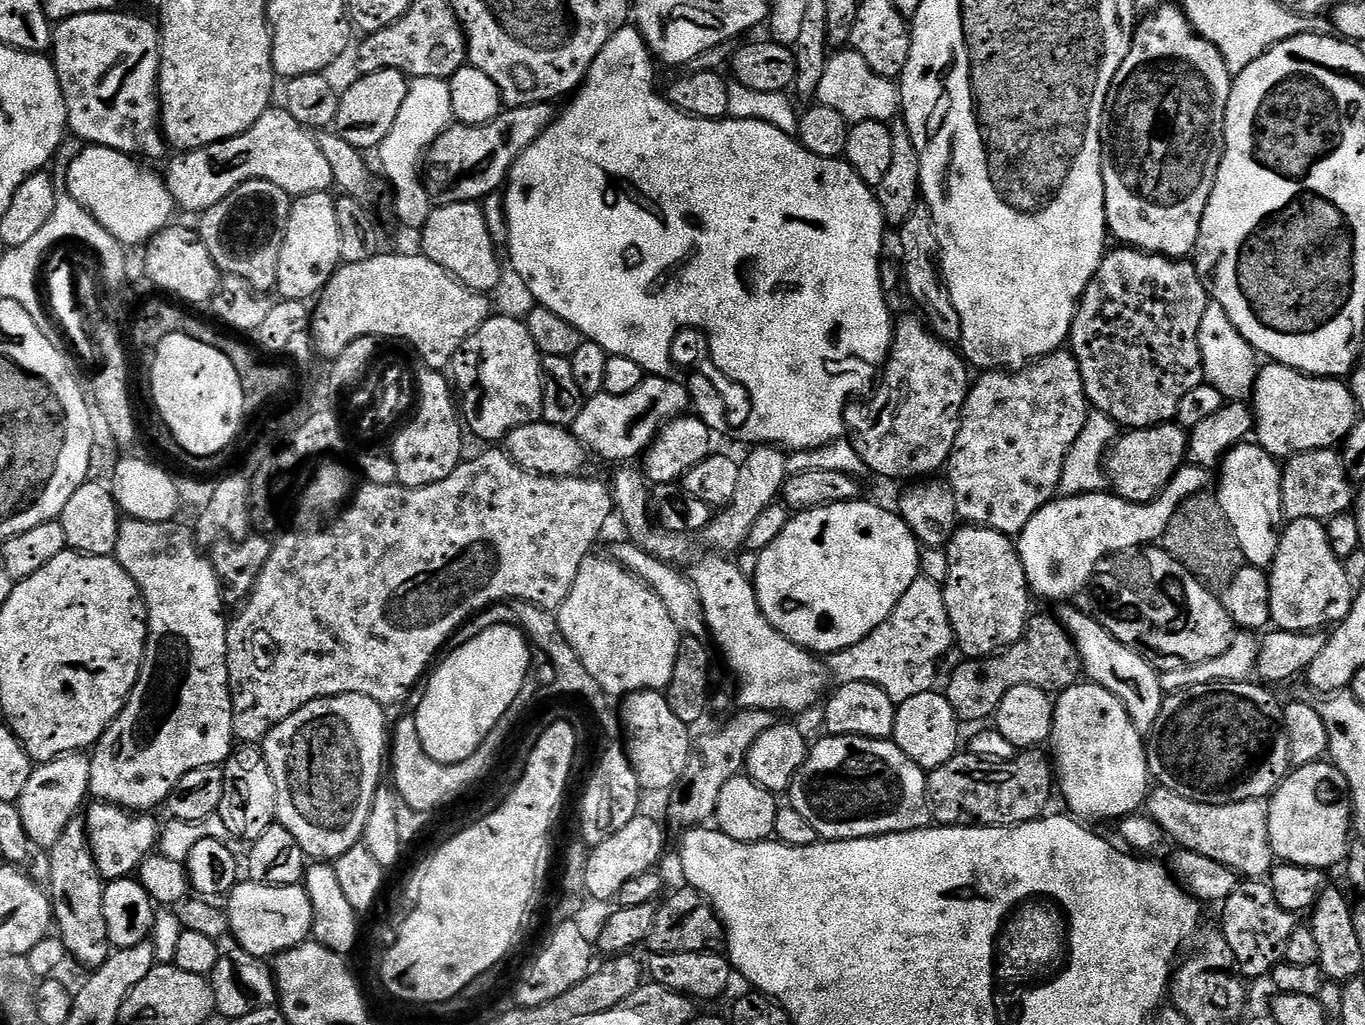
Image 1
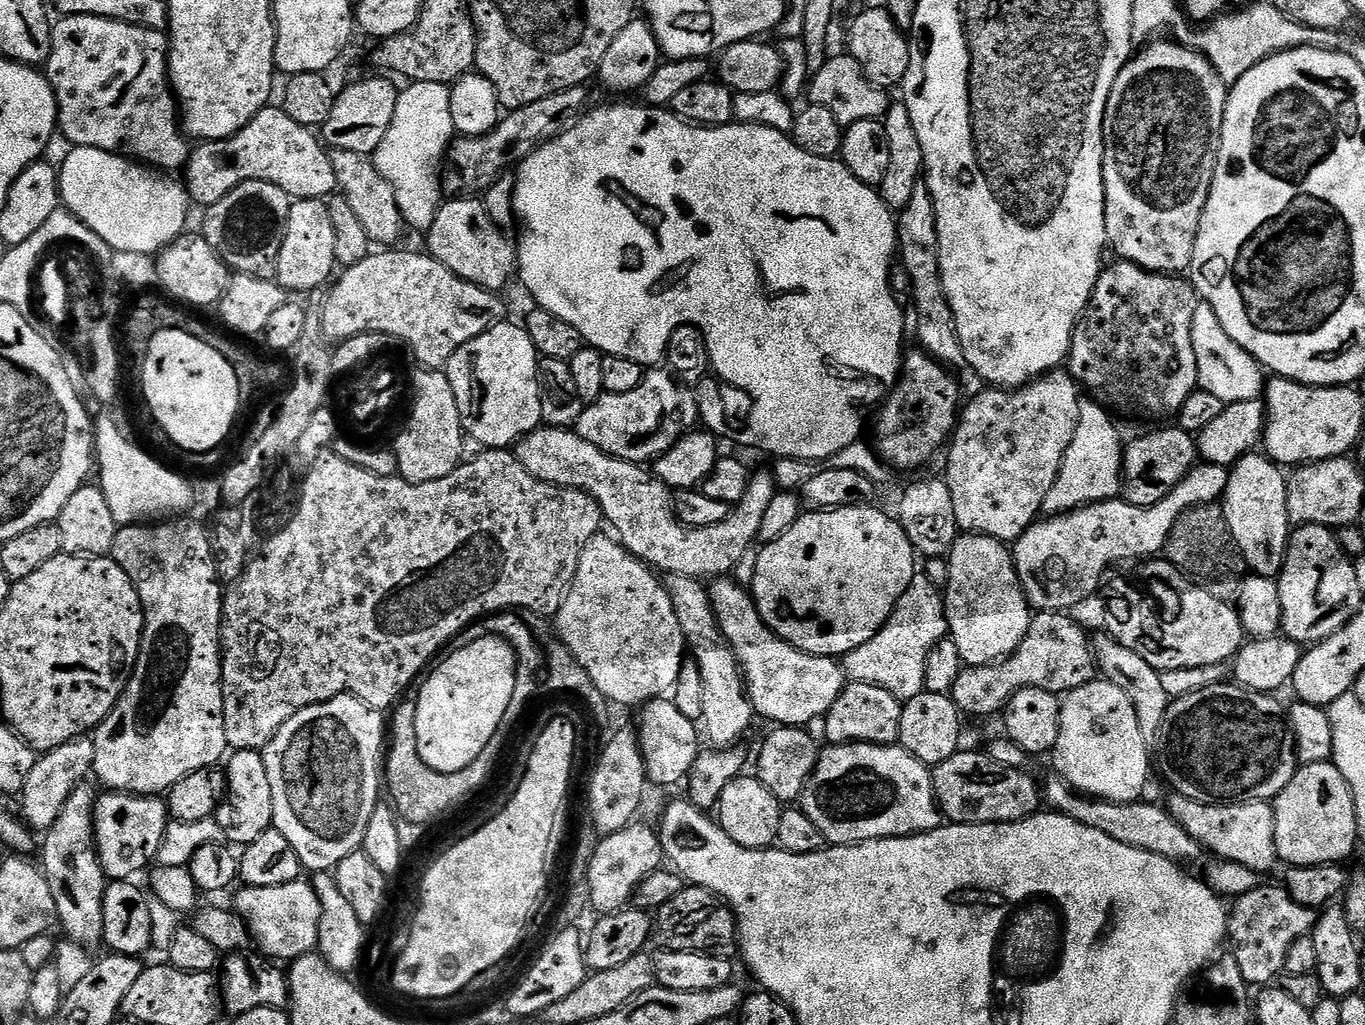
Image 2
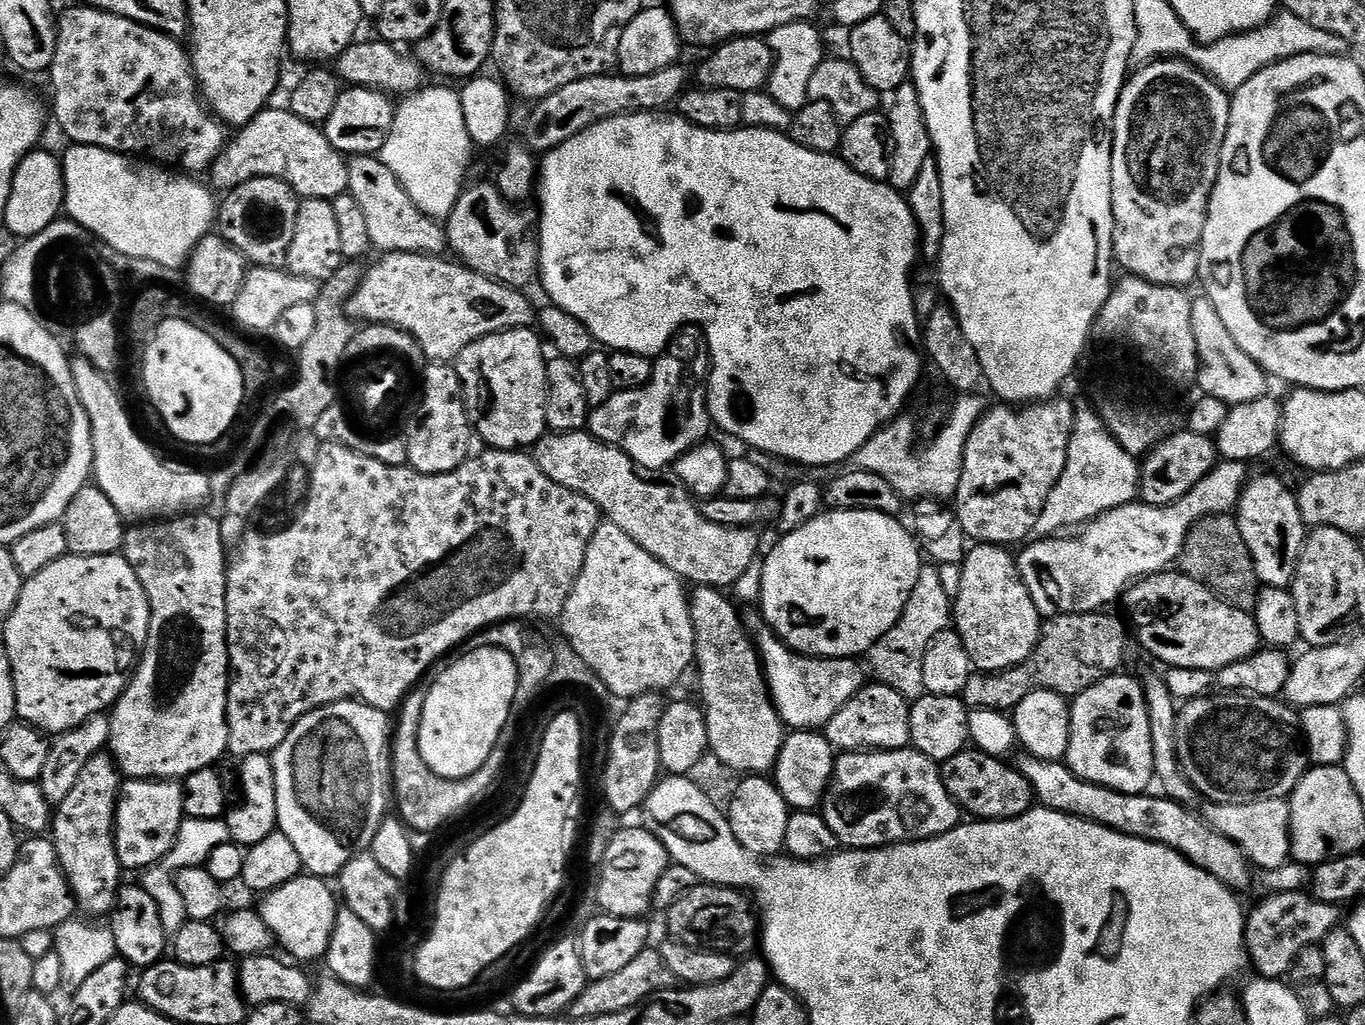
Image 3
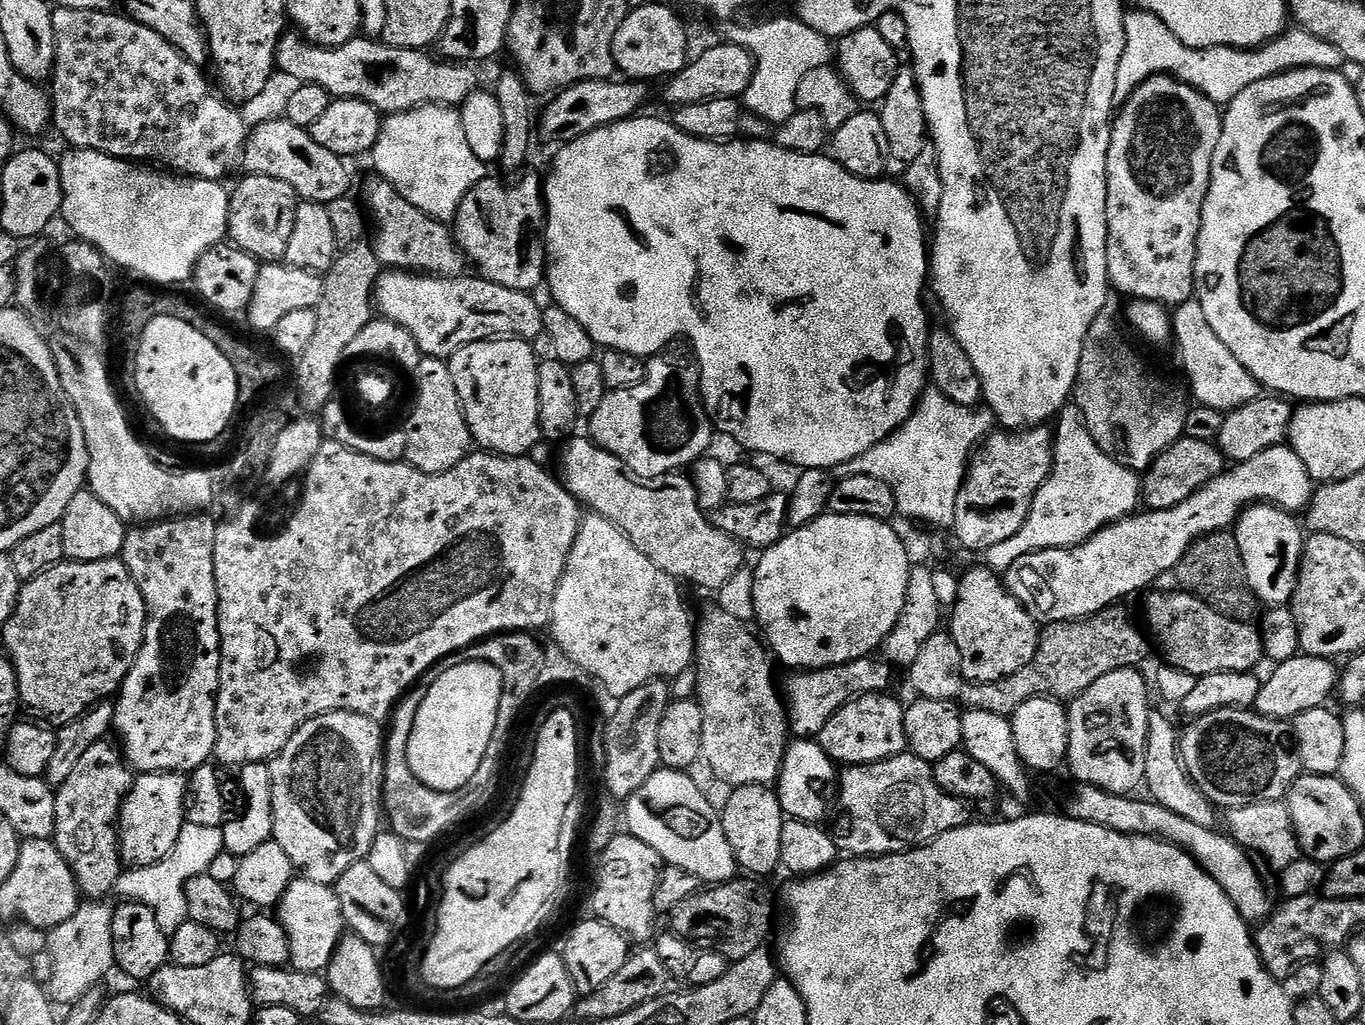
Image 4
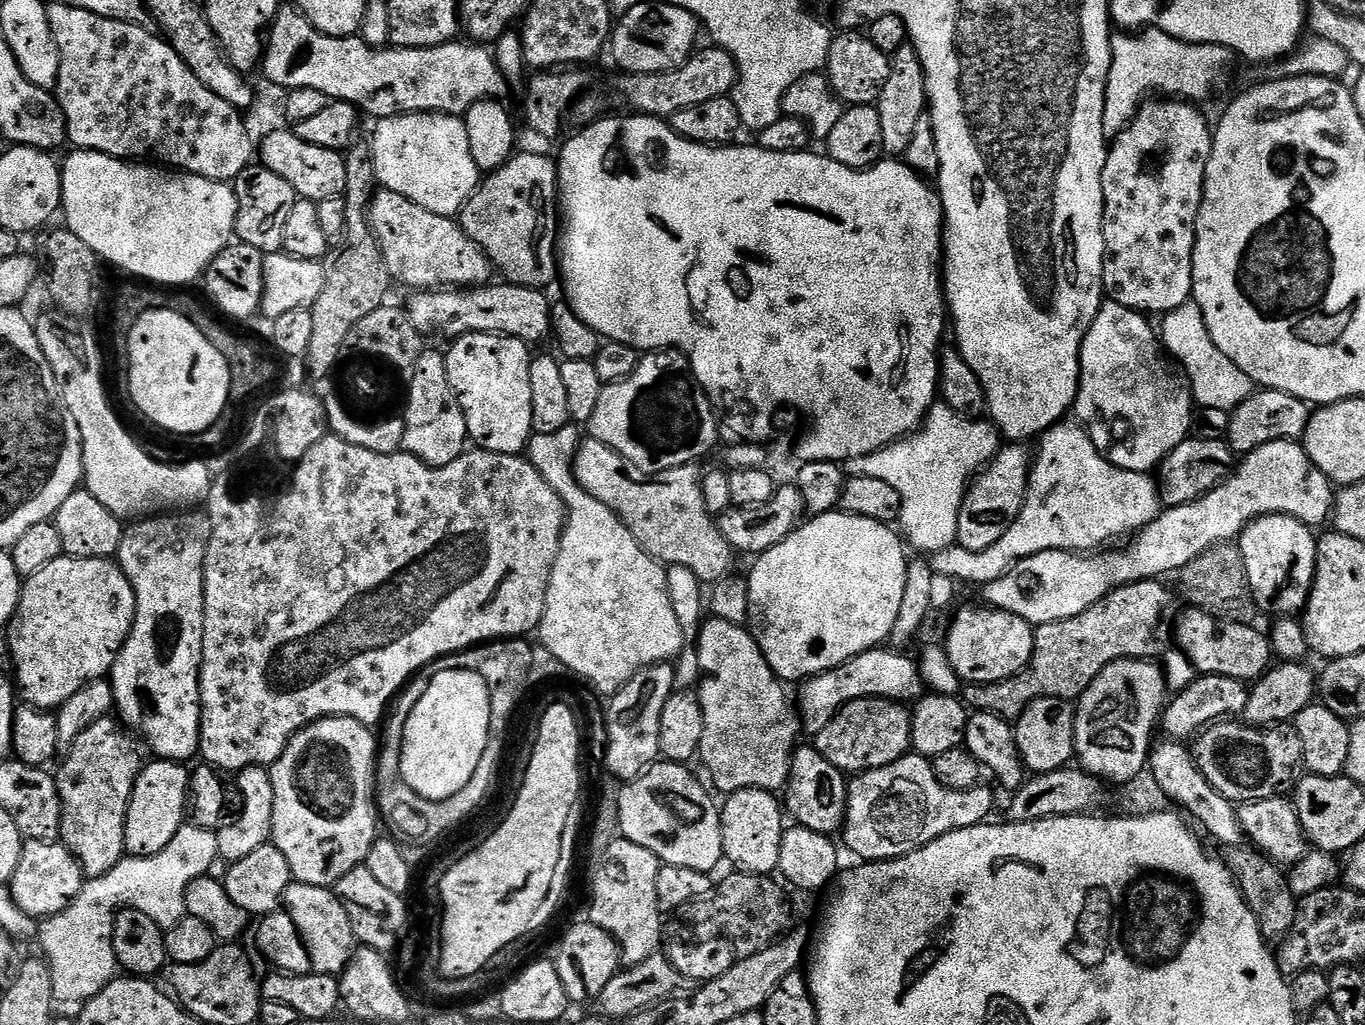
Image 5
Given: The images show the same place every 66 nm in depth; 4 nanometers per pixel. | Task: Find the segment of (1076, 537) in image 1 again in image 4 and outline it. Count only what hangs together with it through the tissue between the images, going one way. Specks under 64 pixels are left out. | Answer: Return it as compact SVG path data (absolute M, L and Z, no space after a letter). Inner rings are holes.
M1291 446L1262 450L1262 454L1254 454L1254 458L1233 463L1221 476L1206 482L1202 490L1170 510L1140 510L1127 516L1125 520L1107 524L1101 532L1094 533L1089 540L1075 544L1073 548L1047 548L1018 558L1014 566L1006 570L1008 592L1018 598L1018 602L1034 619L1045 625L1061 624L1067 620L1084 620L1088 616L1098 615L1105 608L1113 607L1117 602L1124 602L1127 596L1132 596L1135 592L1143 593L1152 586L1147 584L1154 583L1159 576L1164 576L1167 572L1169 575L1179 566L1180 559L1199 536L1231 529L1245 508L1263 502L1274 504L1285 512L1300 514L1311 502L1313 491L1312 475L1306 470L1306 466L1302 466L1302 458L1298 458Z

